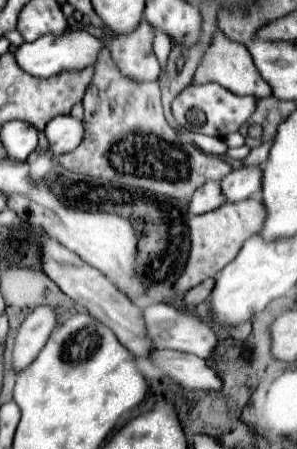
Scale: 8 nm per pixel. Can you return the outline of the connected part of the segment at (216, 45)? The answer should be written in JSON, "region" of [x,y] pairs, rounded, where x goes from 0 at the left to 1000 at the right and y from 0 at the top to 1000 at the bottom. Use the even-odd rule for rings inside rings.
{"region":[[[731,71],[717,80],[717,94],[710,94],[704,111],[690,116],[684,138],[670,143],[663,165],[650,169],[650,187],[690,187],[690,183],[731,183],[805,214],[859,214],[859,218],[912,214],[912,192],[899,192],[899,183],[872,169],[832,102],[771,89],[751,71]]]}

